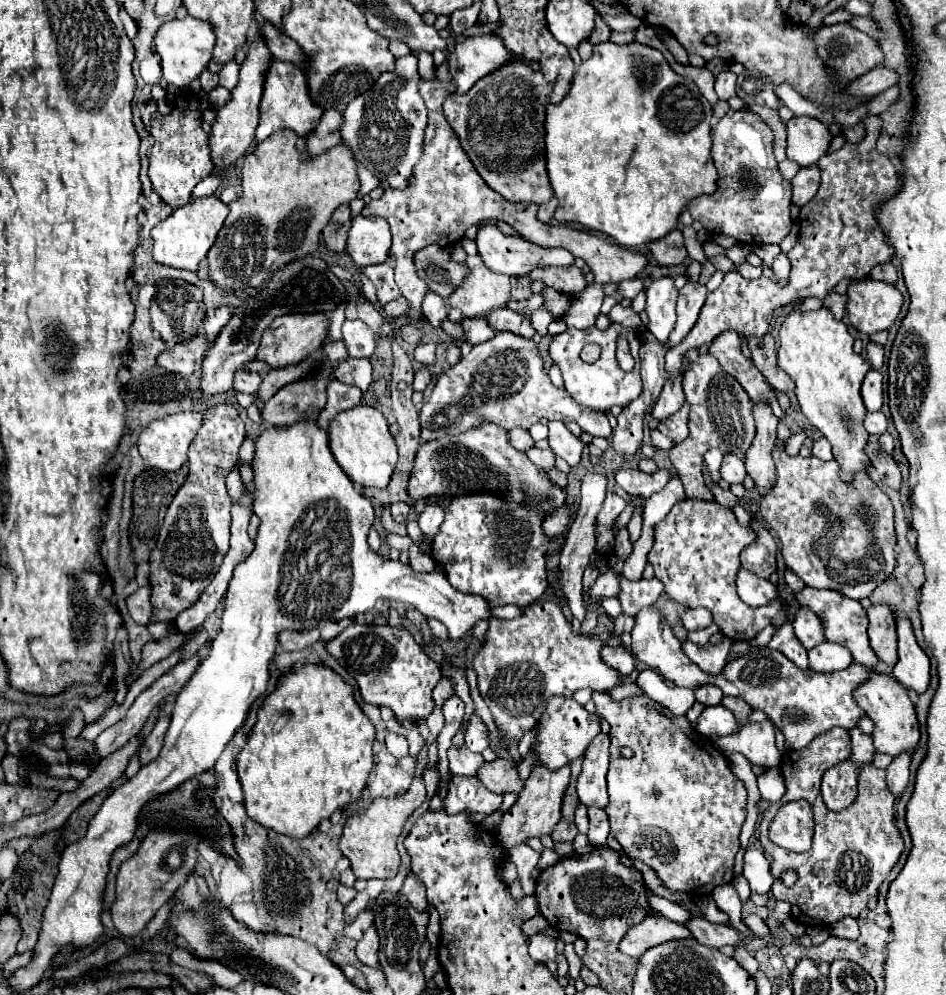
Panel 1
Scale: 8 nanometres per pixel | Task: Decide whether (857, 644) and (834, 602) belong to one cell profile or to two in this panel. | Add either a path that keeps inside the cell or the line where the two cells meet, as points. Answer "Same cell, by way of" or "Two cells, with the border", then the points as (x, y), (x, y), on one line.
Same cell, by way of (846, 623)

